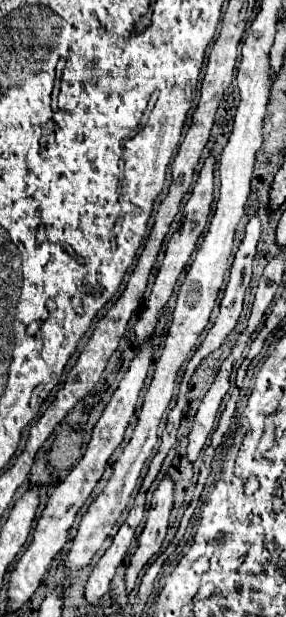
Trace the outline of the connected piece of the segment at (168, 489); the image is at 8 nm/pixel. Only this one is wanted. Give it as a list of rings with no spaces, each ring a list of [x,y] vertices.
[[[163,478],[159,488],[153,494],[153,502],[151,502],[151,508],[147,512],[147,524],[145,524],[143,534],[139,538],[139,548],[131,556],[131,562],[125,570],[127,594],[135,588],[135,582],[137,582],[137,576],[141,574],[141,570],[161,550],[167,528],[169,528],[171,508],[173,508],[173,482],[169,478]]]

